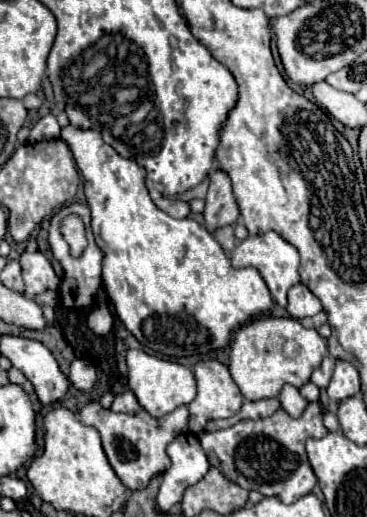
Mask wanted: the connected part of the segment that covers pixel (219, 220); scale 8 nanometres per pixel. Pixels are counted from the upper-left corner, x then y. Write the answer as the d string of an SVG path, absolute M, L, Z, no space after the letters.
M217 167L209 175L209 179L211 179L211 185L209 185L209 193L205 199L203 217L205 217L207 229L215 231L217 227L235 223L239 217L239 207L231 191L231 179L223 169Z

